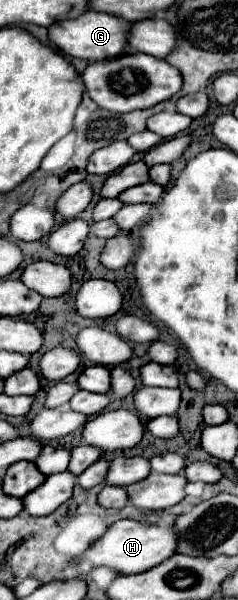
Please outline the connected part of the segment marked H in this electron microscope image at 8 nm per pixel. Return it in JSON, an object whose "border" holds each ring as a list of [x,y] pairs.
{"border":[[[122,519],[112,523],[106,529],[106,533],[92,543],[90,549],[86,549],[82,555],[76,557],[76,561],[90,561],[94,567],[110,567],[122,575],[132,575],[152,569],[172,553],[174,553],[174,533],[170,533],[170,527],[164,529],[156,525],[144,525],[132,519]]]}

